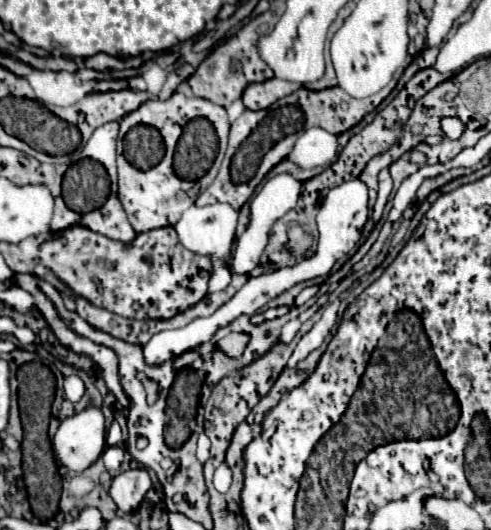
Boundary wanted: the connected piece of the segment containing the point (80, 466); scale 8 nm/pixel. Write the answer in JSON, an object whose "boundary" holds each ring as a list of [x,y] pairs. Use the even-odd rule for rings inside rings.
{"boundary":[[[89,405],[85,411],[67,417],[53,439],[53,449],[63,467],[81,473],[91,467],[105,449],[105,417]]]}

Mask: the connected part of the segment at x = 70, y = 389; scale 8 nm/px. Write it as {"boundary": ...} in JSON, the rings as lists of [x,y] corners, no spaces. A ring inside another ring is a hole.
{"boundary":[[[69,375],[64,378],[63,390],[66,399],[70,402],[78,402],[85,393],[85,386],[79,375]]]}

